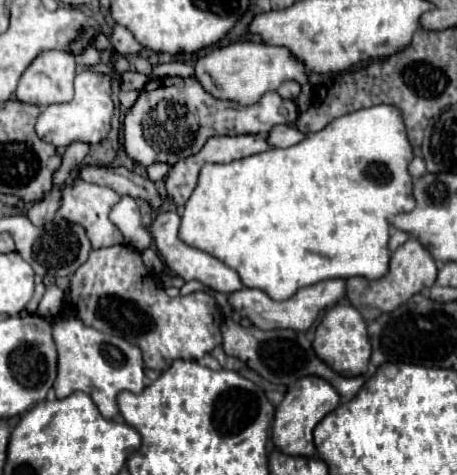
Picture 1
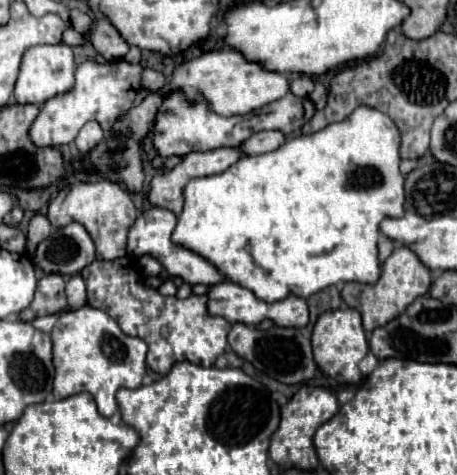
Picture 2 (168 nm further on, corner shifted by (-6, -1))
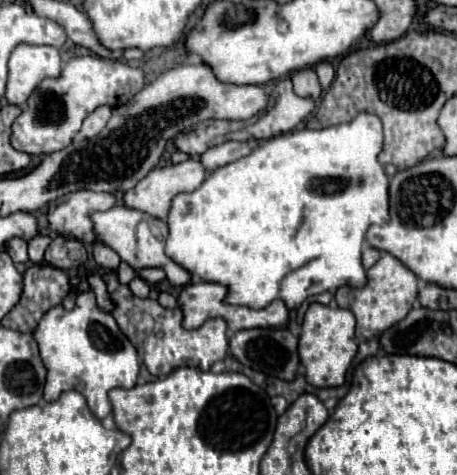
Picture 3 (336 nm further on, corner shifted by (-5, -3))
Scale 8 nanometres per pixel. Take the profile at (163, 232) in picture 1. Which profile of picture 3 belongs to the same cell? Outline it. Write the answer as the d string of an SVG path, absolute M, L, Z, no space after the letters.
M114 206L106 212L94 212L92 222L96 240L112 248L122 258L122 262L132 266L136 272L142 268L162 268L172 286L184 286L190 282L190 274L164 254L164 238L168 232L164 220L158 220L154 216L148 216L140 210L132 210L126 206Z

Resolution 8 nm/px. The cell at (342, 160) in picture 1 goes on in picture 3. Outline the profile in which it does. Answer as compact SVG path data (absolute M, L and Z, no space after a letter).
M366 112L338 126L292 130L264 140L248 156L210 172L194 192L178 194L172 200L166 220L166 256L182 264L194 278L226 286L226 304L250 308L264 308L272 300L281 299L288 310L294 310L308 296L330 288L362 288L366 284L366 270L360 262L364 234L372 224L390 220L388 176L378 162L380 150L382 122Z

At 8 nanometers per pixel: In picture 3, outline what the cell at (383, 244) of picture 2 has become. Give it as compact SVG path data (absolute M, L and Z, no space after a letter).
M362 246L362 266L368 270L370 266L374 266L376 264L376 260L380 258L380 252L378 250L374 250L374 248L370 248L370 246Z

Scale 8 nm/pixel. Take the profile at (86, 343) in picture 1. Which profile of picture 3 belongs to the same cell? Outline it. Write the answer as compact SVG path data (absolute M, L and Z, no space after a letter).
M82 292L72 310L64 310L64 306L50 308L40 320L34 340L38 342L40 358L48 372L44 386L46 402L56 400L66 390L76 390L86 398L90 412L102 420L112 412L108 392L112 388L136 386L140 370L138 354L130 340L120 332L114 316L98 310L94 292Z

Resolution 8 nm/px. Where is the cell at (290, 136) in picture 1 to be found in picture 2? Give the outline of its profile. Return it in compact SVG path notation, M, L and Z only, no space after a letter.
M267 130L267 132L259 132L253 134L247 142L243 142L243 150L247 150L247 156L255 156L255 154L265 154L265 152L273 152L277 150L281 144L285 144L285 134L279 130Z

